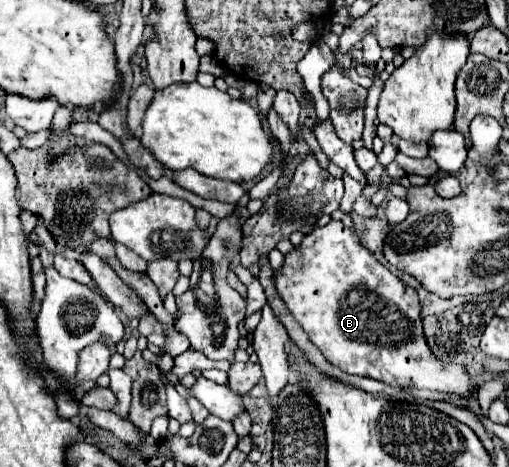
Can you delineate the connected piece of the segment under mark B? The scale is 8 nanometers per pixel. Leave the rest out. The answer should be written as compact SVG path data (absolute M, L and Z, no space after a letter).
M330 221L324 227L316 227L310 235L304 235L300 245L284 255L282 267L276 271L276 289L326 361L344 373L370 377L398 389L430 389L458 395L472 393L470 377L462 365L442 363L430 353L430 347L422 335L416 291L380 265L376 257L360 245L354 231L340 221Z

